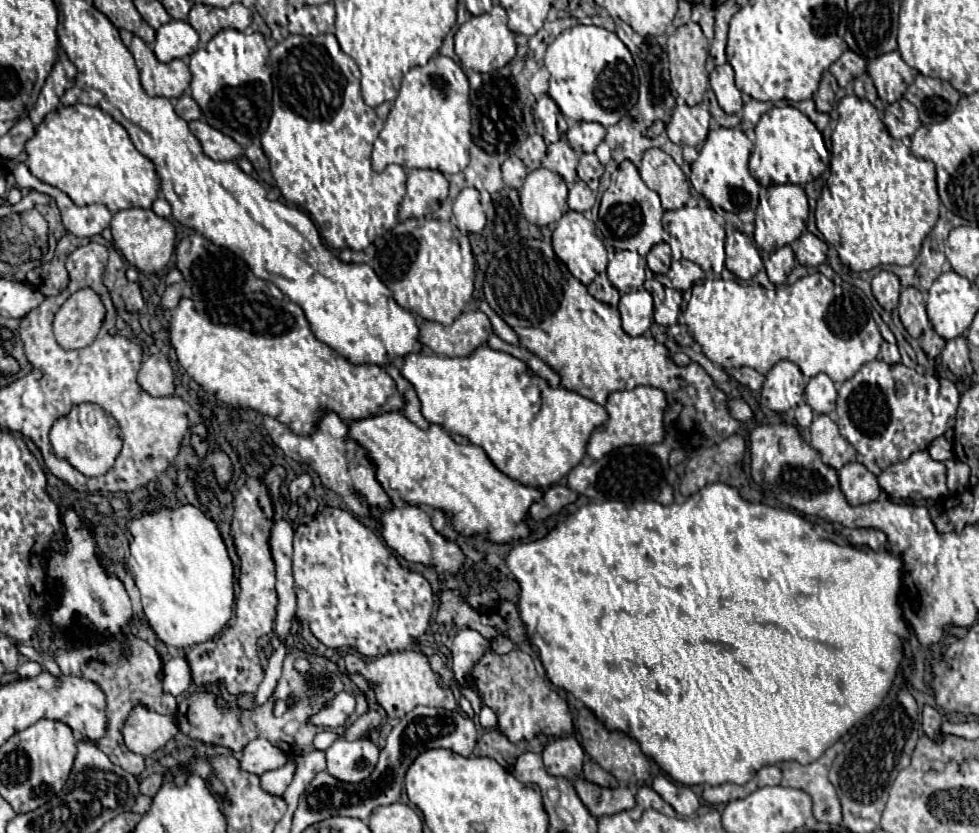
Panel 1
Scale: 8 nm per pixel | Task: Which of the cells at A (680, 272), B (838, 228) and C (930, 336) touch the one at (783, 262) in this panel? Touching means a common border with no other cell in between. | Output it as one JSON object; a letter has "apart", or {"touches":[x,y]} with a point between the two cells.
{"A":"apart","B":"apart","C":"apart"}

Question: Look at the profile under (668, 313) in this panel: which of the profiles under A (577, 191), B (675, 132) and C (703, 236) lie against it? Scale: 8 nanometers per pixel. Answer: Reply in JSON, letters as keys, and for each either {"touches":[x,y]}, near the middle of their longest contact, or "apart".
{"A":"apart","B":"apart","C":"apart"}

